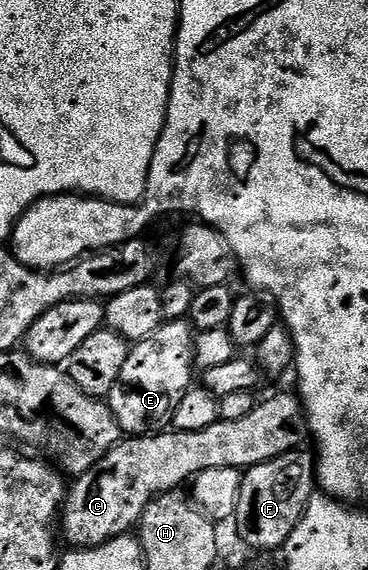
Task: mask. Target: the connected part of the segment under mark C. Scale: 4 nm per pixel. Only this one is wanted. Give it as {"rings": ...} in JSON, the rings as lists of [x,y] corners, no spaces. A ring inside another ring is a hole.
{"rings":[[[280,392],[269,400],[261,399],[246,418],[219,419],[214,426],[206,426],[206,430],[165,430],[151,436],[121,439],[93,468],[71,481],[62,505],[64,536],[73,549],[102,546],[116,536],[131,533],[153,496],[177,491],[202,470],[247,470],[299,449],[303,440],[306,440],[304,405],[299,395],[291,396],[288,392]]]}

